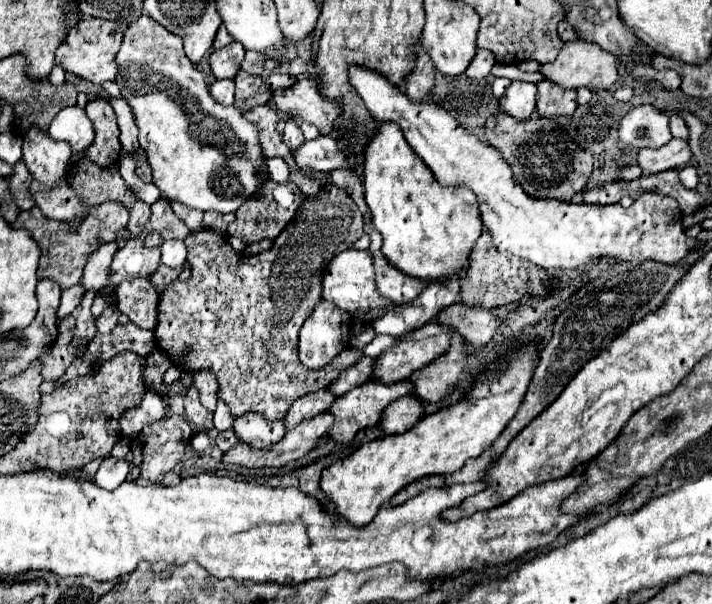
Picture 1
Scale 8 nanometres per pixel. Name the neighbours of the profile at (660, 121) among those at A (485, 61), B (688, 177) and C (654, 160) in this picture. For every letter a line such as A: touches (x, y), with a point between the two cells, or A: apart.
A: apart
B: apart
C: touches (654, 148)

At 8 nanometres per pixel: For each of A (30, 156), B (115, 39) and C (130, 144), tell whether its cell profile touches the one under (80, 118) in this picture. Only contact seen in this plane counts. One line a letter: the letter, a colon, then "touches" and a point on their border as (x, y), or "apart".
A: touches (60, 140)
B: apart
C: apart

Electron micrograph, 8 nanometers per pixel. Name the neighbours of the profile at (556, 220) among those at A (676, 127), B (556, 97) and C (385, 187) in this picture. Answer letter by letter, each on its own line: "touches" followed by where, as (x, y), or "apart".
A: apart
B: apart
C: touches (433, 172)

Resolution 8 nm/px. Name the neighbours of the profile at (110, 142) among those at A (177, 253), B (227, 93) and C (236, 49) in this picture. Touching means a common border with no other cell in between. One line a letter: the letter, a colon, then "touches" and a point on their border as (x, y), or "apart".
A: apart
B: apart
C: apart

